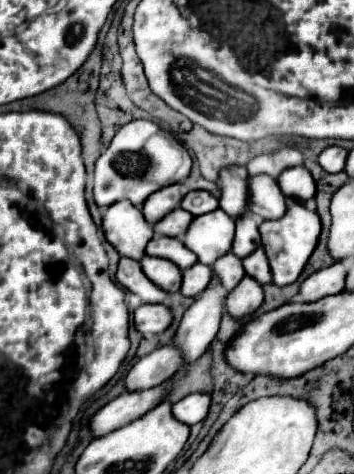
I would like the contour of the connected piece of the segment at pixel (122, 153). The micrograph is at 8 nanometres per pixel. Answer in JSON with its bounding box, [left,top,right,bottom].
[94,119,192,207]

